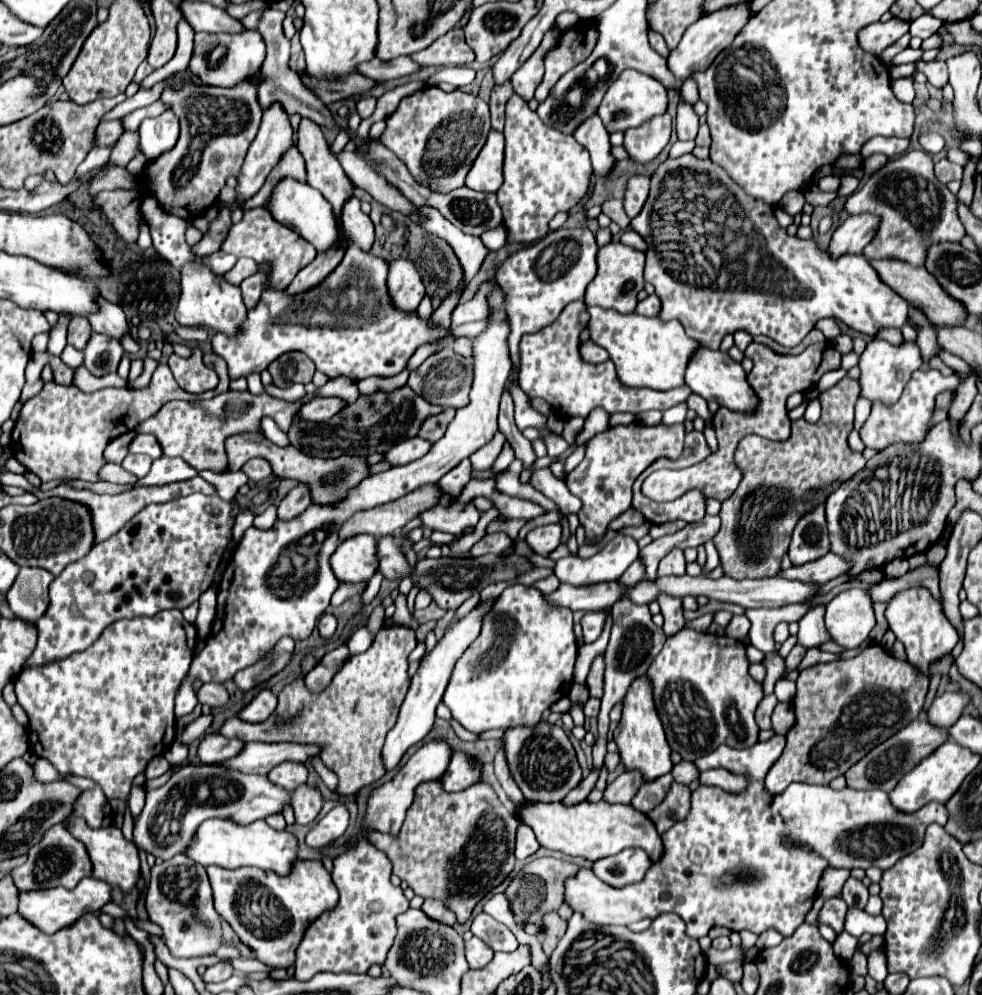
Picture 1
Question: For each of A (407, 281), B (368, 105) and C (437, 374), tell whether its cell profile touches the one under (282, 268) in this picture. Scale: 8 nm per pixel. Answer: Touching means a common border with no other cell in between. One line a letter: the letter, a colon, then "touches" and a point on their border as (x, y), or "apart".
A: apart
B: apart
C: apart

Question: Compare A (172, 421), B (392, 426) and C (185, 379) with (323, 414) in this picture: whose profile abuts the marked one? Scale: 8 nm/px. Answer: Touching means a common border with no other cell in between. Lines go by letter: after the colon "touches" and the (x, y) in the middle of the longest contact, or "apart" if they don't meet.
A: touches (320, 396)
B: touches (322, 421)
C: apart

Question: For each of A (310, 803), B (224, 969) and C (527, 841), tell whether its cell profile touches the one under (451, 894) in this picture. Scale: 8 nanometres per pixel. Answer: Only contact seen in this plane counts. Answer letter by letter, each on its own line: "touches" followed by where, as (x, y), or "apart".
A: apart
B: apart
C: touches (515, 842)

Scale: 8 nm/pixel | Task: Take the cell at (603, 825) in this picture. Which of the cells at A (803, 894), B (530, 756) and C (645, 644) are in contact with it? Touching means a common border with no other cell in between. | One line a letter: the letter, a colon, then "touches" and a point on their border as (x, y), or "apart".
A: touches (662, 848)
B: touches (544, 801)
C: apart

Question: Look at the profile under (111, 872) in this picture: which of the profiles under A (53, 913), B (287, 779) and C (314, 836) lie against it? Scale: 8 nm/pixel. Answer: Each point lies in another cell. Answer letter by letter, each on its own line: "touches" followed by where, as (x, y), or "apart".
A: touches (102, 881)
B: apart
C: apart

